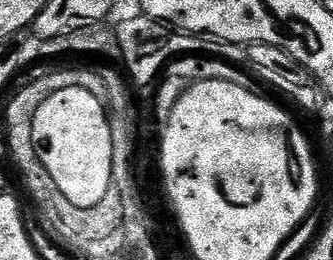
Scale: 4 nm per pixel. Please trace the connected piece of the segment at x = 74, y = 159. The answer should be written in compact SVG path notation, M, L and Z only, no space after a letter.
M87 88L60 90L36 110L32 142L42 166L52 174L58 192L72 206L91 208L108 194L114 178L112 130L103 101Z

